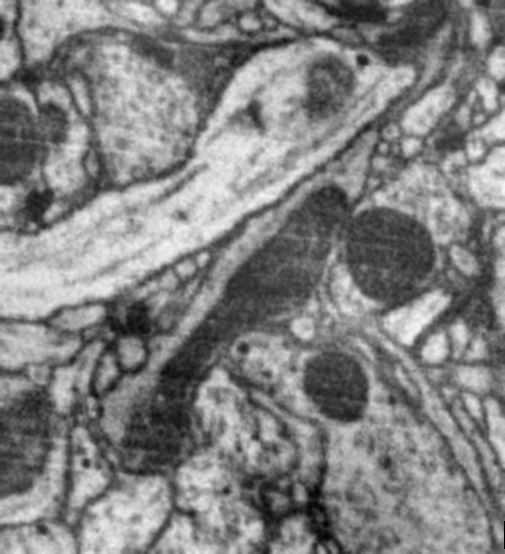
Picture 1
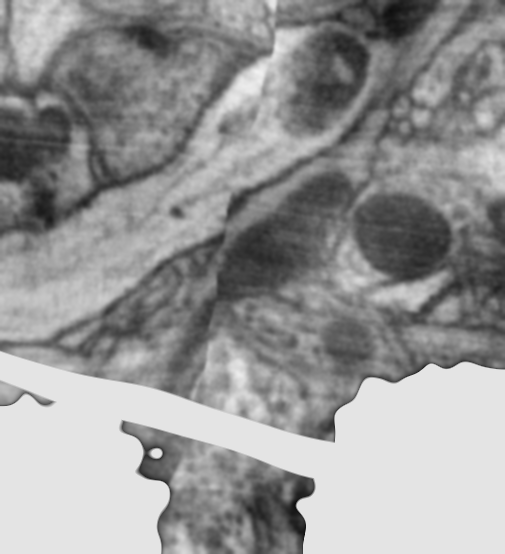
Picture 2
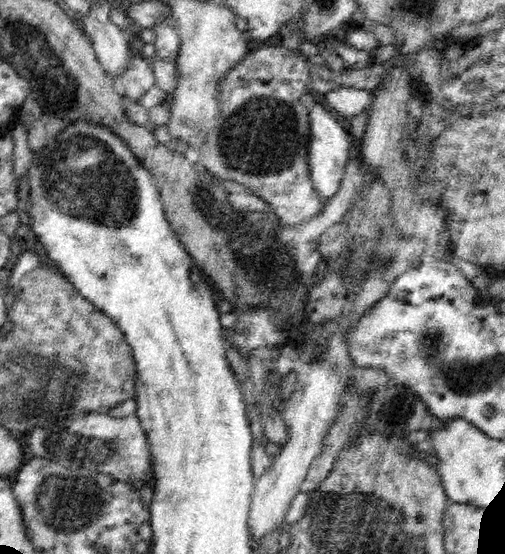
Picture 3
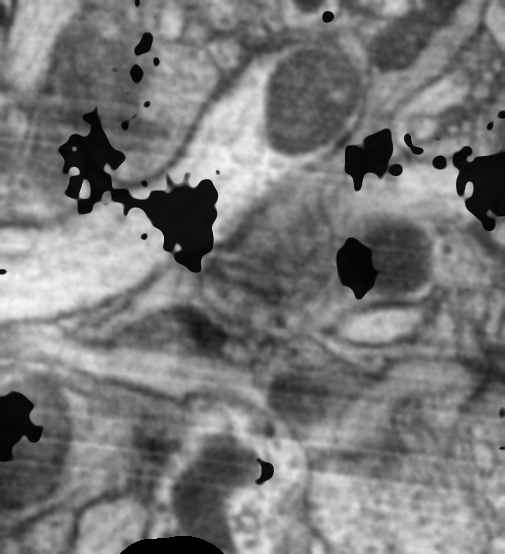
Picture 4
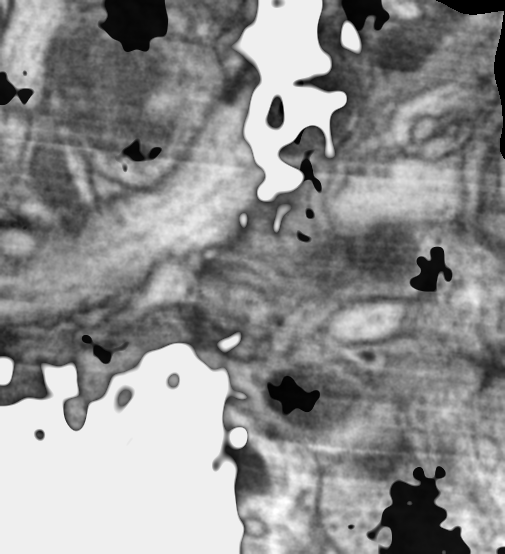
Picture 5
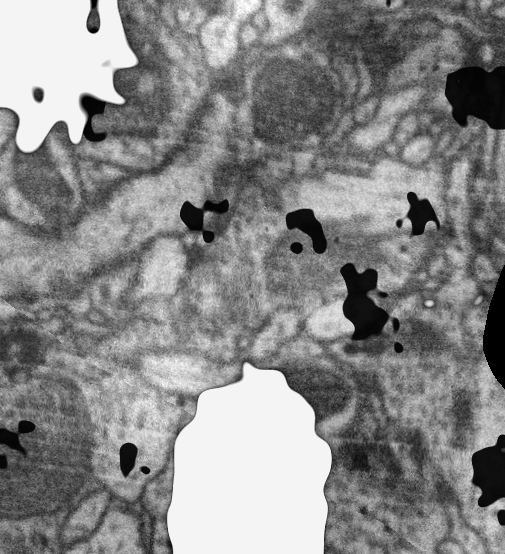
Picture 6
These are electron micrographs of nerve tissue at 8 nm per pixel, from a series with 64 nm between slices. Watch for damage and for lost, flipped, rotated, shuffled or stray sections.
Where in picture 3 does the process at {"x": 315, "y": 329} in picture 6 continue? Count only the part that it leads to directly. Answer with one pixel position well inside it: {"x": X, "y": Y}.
{"x": 330, "y": 146}

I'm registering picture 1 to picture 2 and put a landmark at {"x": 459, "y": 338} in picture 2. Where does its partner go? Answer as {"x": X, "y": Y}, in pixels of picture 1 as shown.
{"x": 456, "y": 374}

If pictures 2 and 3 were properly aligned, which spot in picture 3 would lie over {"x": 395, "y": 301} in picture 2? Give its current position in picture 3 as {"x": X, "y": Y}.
{"x": 335, "y": 158}

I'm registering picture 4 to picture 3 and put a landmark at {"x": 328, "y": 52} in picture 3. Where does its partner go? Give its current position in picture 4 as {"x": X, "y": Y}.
{"x": 488, "y": 305}

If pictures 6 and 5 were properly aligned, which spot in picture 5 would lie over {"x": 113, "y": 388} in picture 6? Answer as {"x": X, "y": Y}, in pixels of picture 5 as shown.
{"x": 95, "y": 379}

